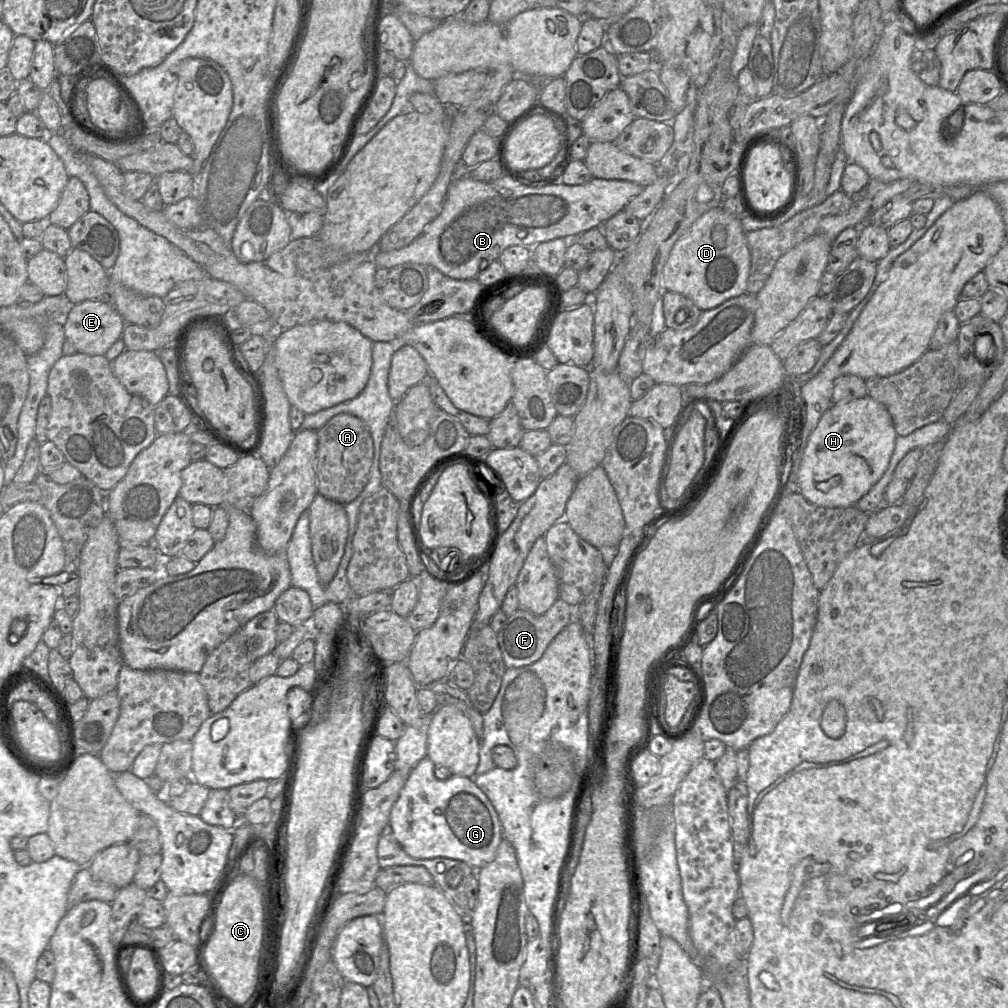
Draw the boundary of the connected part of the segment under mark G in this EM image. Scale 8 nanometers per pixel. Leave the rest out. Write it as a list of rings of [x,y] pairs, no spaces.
[[[427,756],[410,771],[391,809],[389,825],[410,857],[415,859],[445,857],[461,860],[475,870],[494,860],[498,846],[503,839],[503,829],[497,812],[488,797],[475,784],[474,778],[452,775],[446,780],[440,780],[435,776],[433,761]]]

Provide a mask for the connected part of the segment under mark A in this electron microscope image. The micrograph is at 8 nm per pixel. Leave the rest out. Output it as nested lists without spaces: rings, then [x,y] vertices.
[[[343,413],[317,430],[316,475],[318,494],[346,505],[355,500],[369,481],[374,456],[370,431],[360,418]]]

